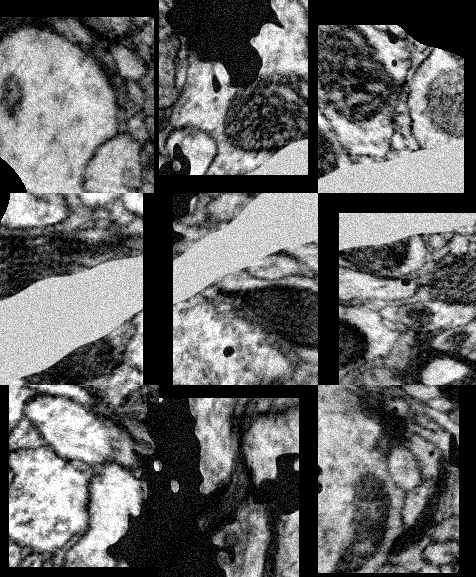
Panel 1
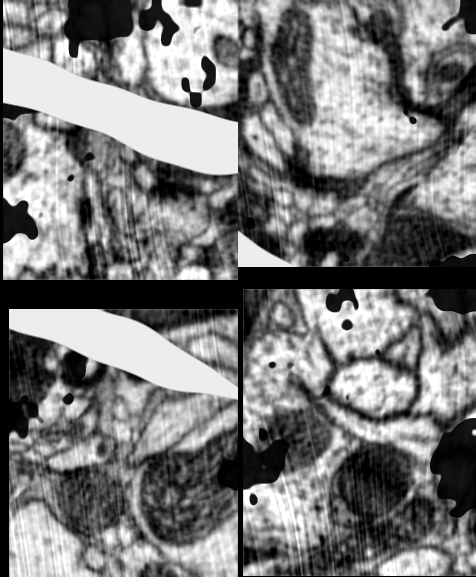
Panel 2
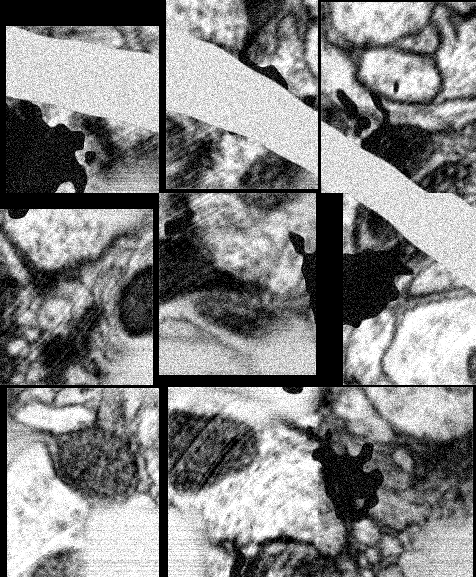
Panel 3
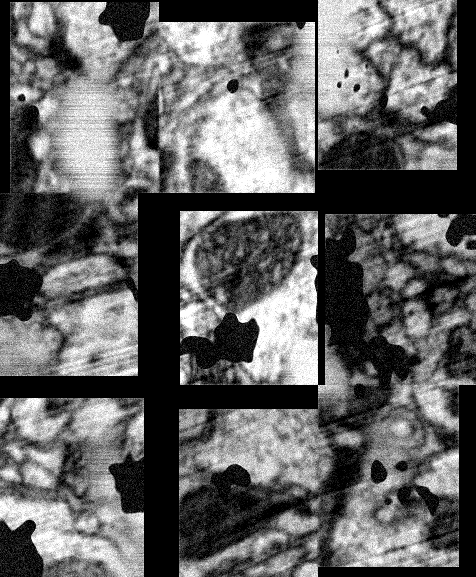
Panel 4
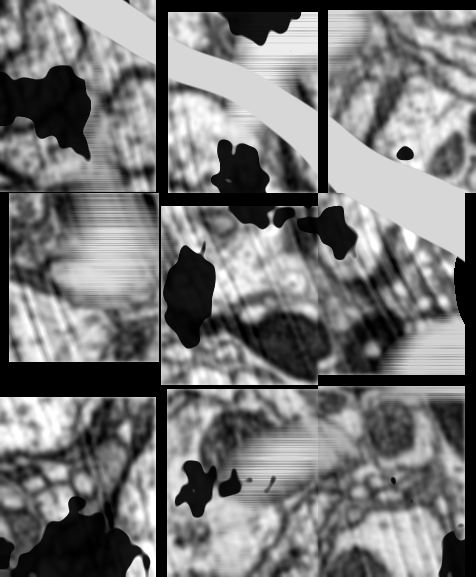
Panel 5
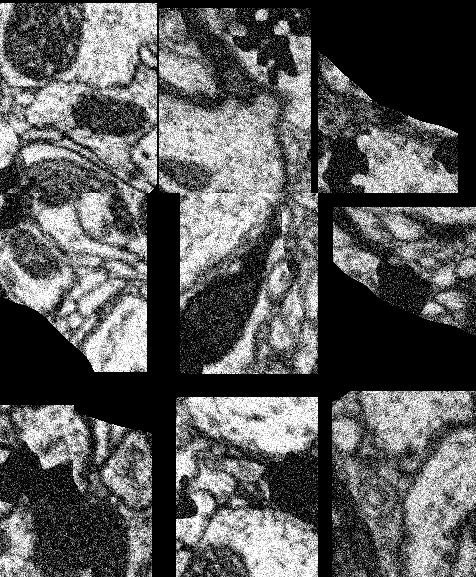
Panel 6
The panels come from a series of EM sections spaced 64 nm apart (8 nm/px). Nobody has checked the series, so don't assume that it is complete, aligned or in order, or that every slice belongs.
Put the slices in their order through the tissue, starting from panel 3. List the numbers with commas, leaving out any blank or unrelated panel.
3, 2, 1, 4, 6, 5

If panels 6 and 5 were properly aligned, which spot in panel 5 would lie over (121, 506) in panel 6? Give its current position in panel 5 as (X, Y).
(49, 202)

